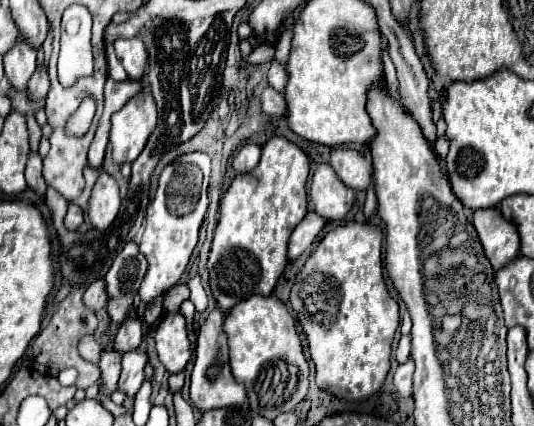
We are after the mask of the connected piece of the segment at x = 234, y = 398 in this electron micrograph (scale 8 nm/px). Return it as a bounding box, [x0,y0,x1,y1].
[191,308,245,410]

